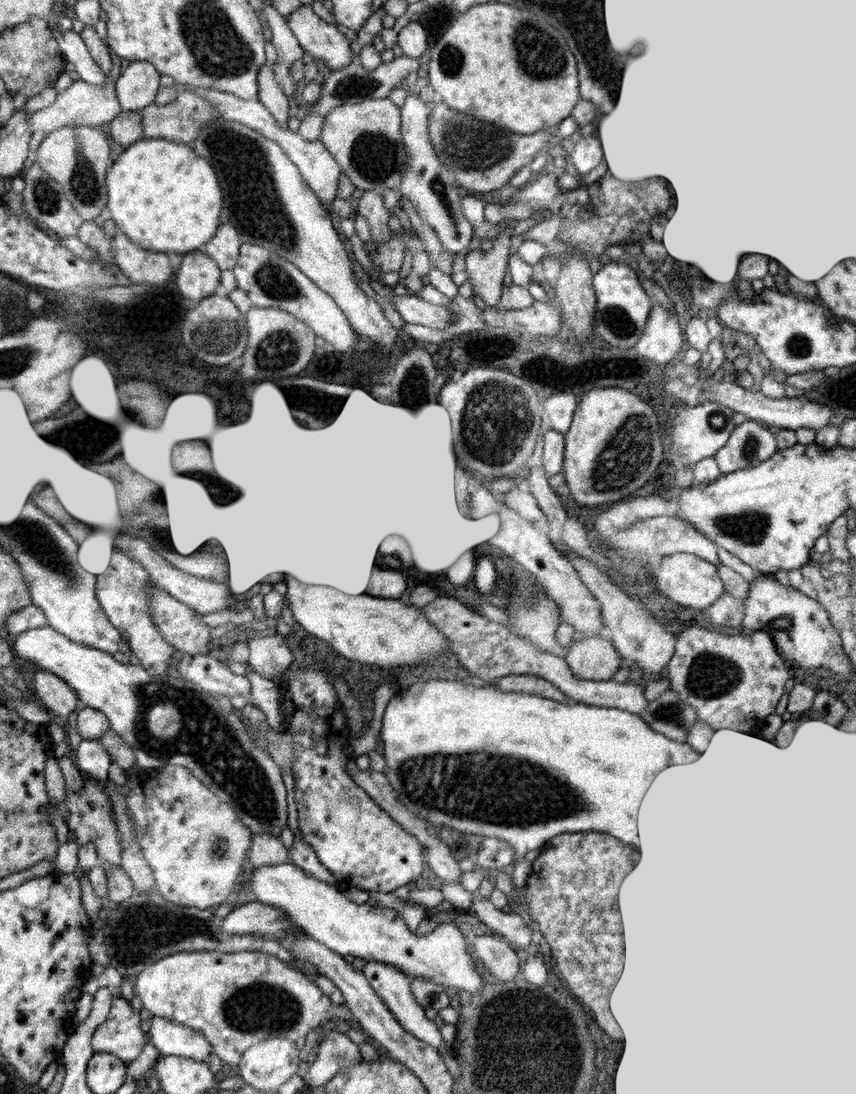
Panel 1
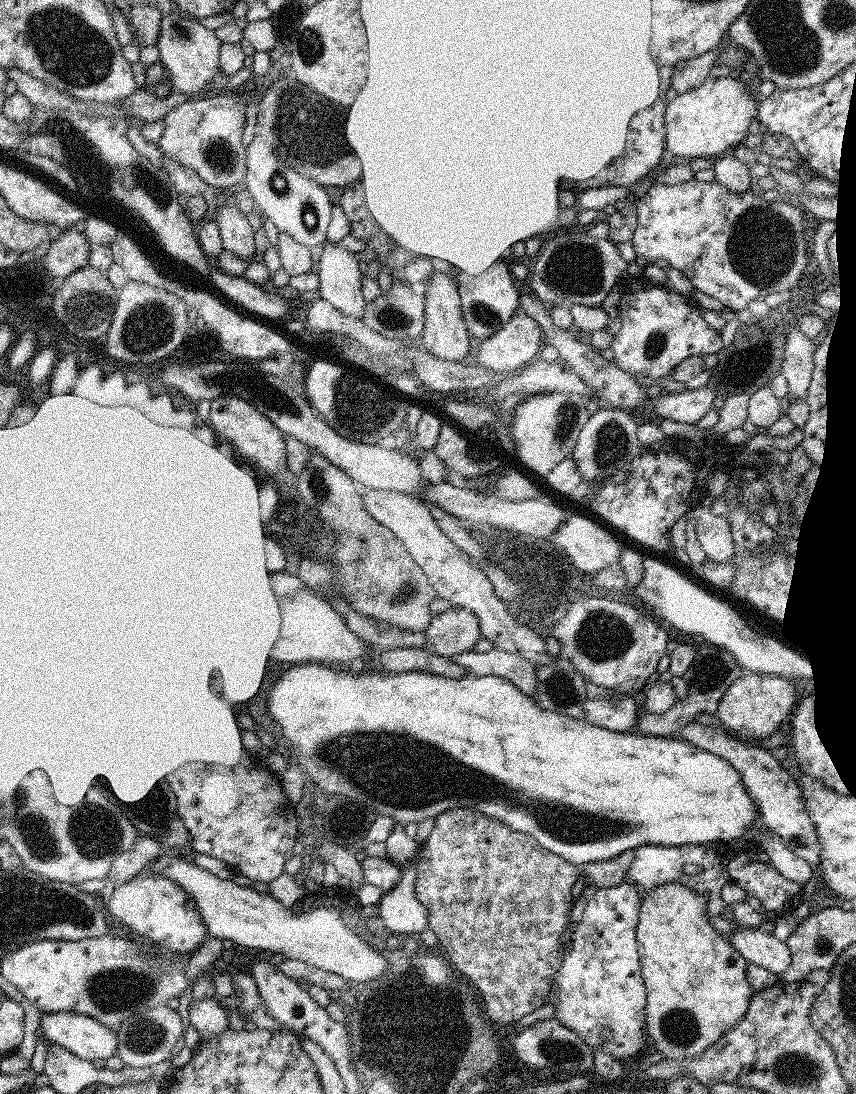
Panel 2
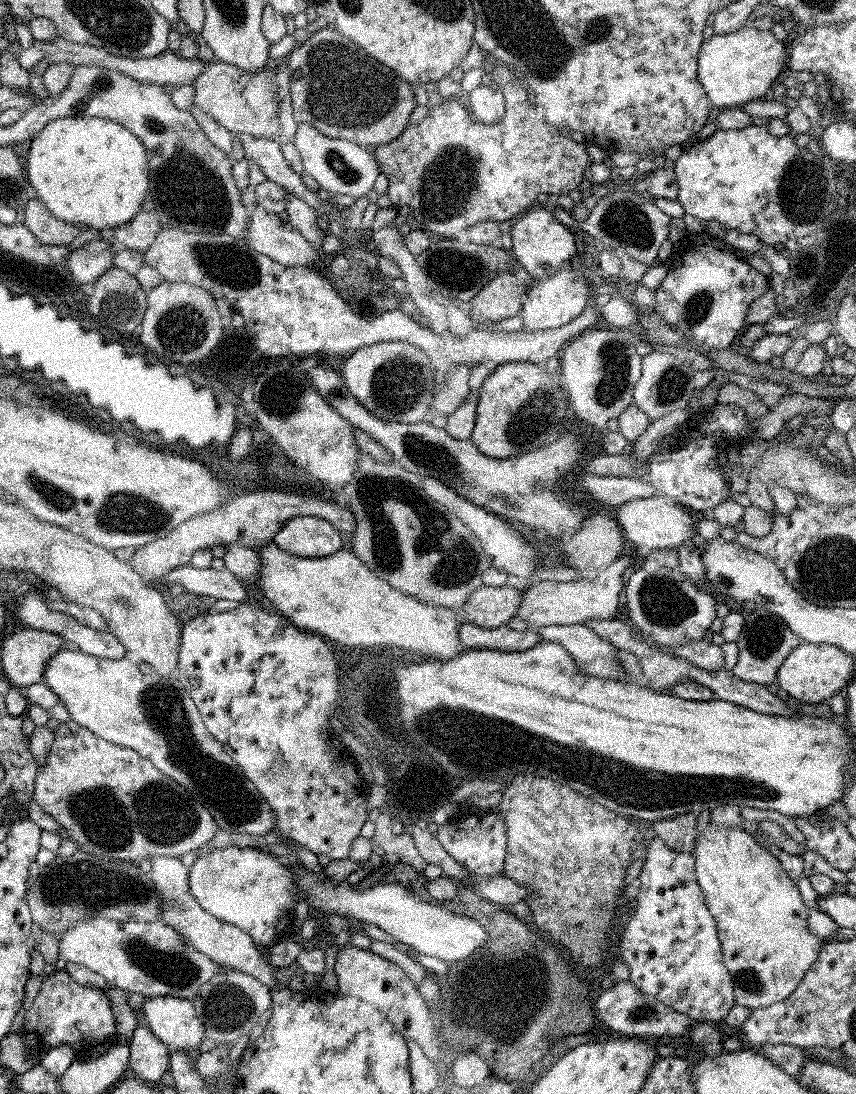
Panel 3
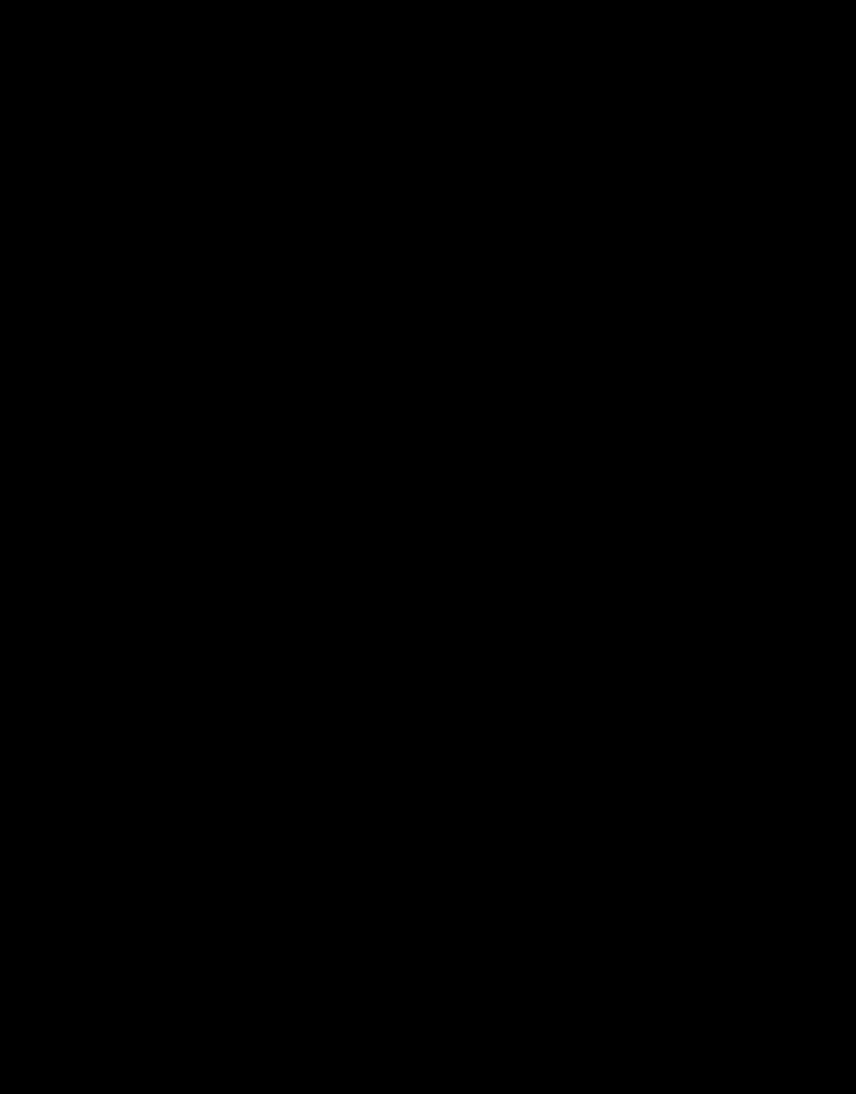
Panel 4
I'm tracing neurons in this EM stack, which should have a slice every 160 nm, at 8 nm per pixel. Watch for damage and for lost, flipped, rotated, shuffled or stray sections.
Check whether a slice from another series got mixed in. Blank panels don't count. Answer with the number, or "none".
none

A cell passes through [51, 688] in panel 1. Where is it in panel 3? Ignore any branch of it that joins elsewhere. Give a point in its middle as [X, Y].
[24, 658]

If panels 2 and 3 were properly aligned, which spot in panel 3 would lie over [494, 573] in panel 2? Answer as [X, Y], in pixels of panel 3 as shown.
[545, 548]

